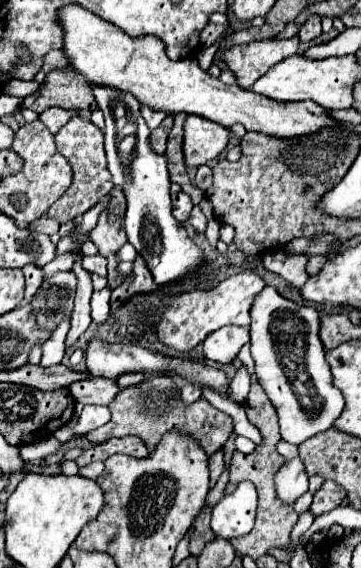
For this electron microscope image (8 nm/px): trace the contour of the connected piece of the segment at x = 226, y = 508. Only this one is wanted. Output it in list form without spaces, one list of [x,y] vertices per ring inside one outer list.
[[[243,481],[237,491],[225,495],[211,515],[211,531],[223,539],[235,539],[251,531],[255,521],[257,489],[255,485]]]

